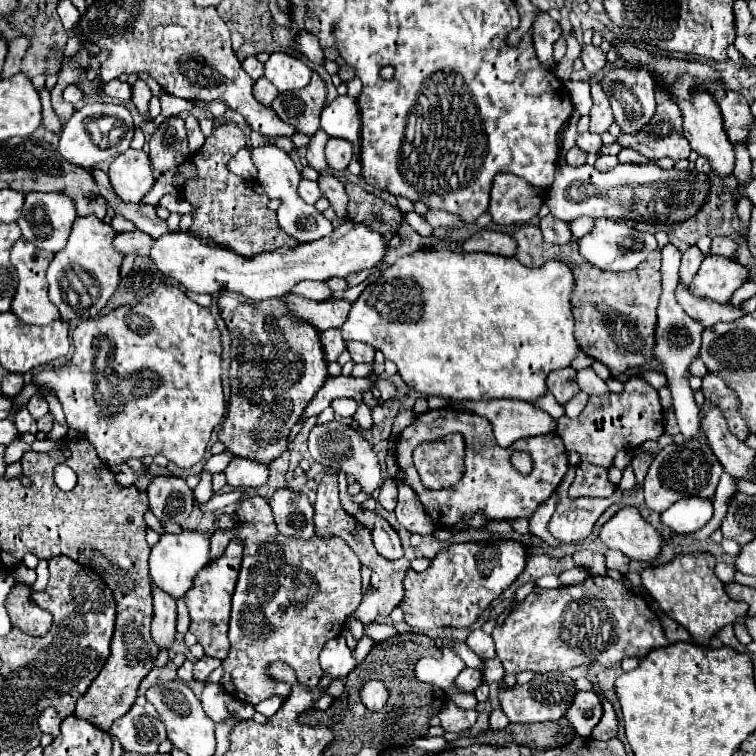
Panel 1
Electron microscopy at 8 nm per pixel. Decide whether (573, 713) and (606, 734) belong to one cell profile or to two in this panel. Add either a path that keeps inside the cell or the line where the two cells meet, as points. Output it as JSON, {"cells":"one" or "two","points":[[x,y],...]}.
{"cells":"two","points":[[591,737],[593,729],[598,725],[598,722],[600,722],[603,716],[602,699],[600,698],[599,693]]}

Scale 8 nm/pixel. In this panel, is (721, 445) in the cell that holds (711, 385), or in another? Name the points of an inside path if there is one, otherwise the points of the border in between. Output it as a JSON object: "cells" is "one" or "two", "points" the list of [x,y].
{"cells":"two","points":[[705,400],[709,400],[712,404],[721,408],[732,434],[745,441]]}

